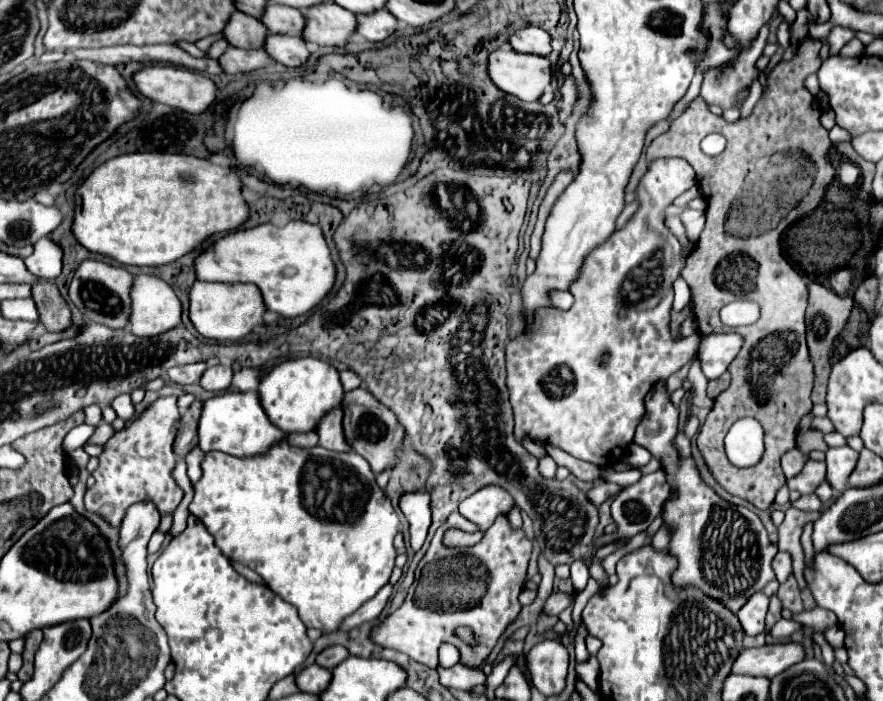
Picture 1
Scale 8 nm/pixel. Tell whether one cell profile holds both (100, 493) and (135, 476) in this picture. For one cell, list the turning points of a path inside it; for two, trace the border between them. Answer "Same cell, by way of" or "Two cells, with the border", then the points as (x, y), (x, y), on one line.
Same cell, by way of (102, 490)

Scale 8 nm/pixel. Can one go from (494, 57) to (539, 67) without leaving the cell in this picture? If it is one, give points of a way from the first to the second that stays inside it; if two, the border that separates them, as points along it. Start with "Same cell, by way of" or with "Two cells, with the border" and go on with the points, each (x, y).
Same cell, by way of (495, 65), (531, 69)

